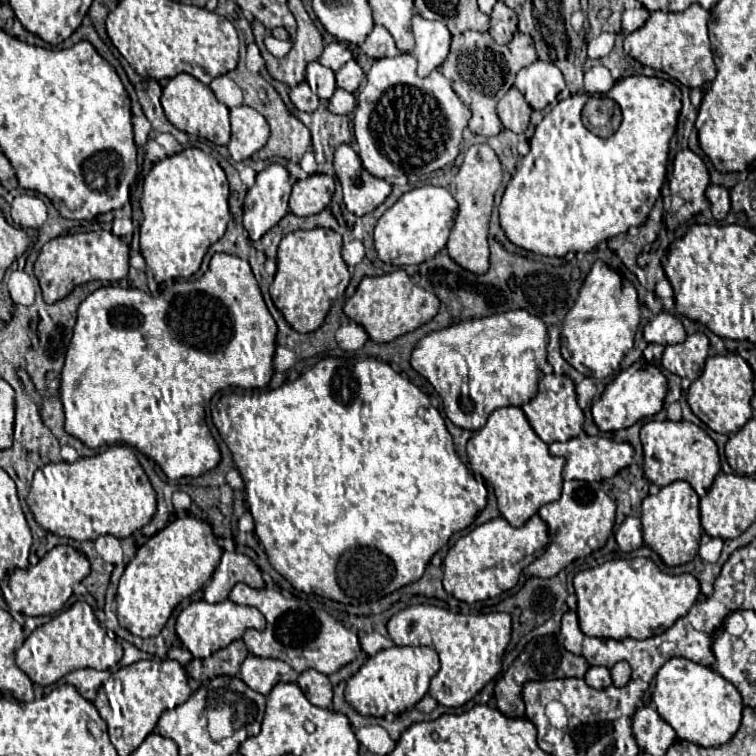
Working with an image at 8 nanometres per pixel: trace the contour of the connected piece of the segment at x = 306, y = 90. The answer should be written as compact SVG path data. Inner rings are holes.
M302 82L290 90L290 100L302 112L312 112L320 106L320 98L310 90L308 82Z

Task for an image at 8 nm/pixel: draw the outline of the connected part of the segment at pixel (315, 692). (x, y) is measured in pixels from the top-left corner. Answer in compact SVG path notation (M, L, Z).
M306 670L298 678L298 686L304 690L306 698L320 708L328 708L332 704L332 684L328 676L316 672L316 670Z

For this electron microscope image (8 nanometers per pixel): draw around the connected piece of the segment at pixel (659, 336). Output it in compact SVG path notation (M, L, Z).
M660 312L652 322L648 322L644 326L644 340L646 342L654 342L654 344L680 344L686 340L686 332L682 322L668 314L668 312Z

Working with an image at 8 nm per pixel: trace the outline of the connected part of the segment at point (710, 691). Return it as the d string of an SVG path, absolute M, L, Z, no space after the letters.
M670 658L654 678L656 688L652 702L680 740L700 744L704 748L726 744L738 730L742 718L742 696L734 684L714 672L710 666L696 664L686 658Z

